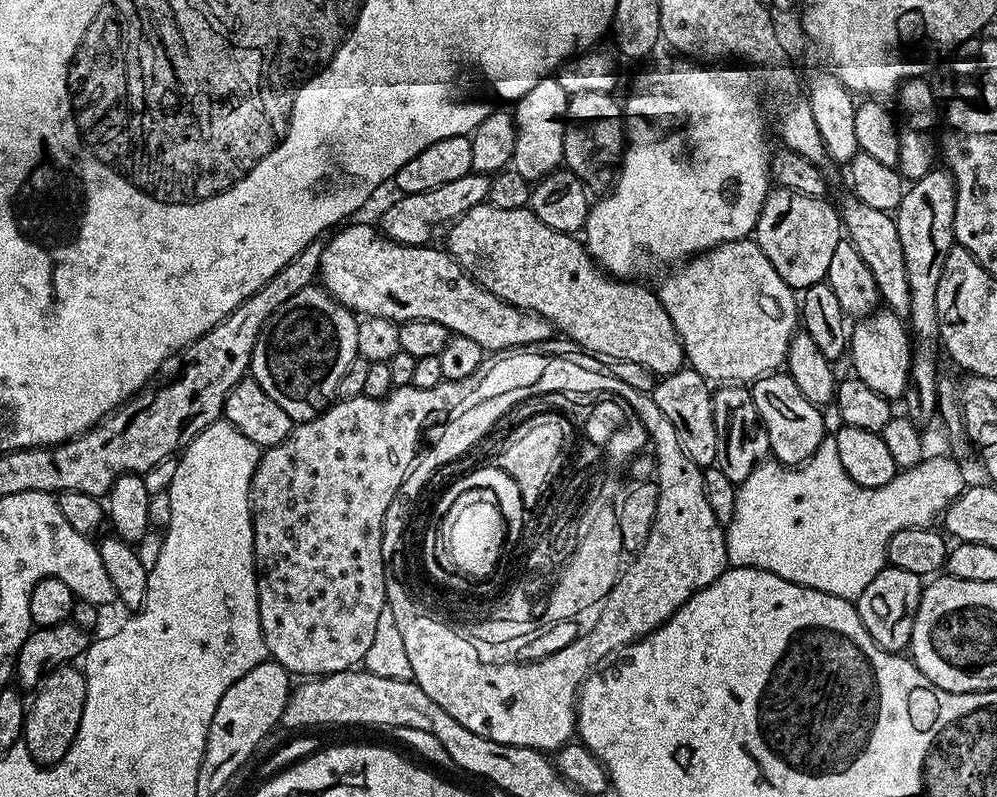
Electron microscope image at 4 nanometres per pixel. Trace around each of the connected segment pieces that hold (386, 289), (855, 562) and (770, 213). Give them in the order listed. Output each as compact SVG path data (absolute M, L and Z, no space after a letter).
M348 222L343 225L338 231L335 231L331 239L327 239L322 254L322 262L320 263L320 274L318 277L319 283L323 288L335 298L340 304L344 304L352 313L359 314L361 317L377 316L378 318L386 318L387 320L395 320L403 322L405 320L429 320L430 322L442 322L442 326L448 329L449 333L457 336L465 336L466 338L474 338L474 342L478 342L478 346L484 348L485 353L494 354L503 353L505 350L516 350L521 346L538 346L542 342L553 339L554 329L552 324L546 318L542 318L536 312L526 312L523 308L516 308L512 304L508 304L502 298L498 298L494 294L490 294L490 290L486 290L480 284L477 284L467 272L461 268L460 263L453 256L449 256L447 251L440 252L433 246L413 246L410 244L395 244L388 239L379 227L368 224L352 224L356 222Z
M832 434L825 435L815 454L799 466L779 464L774 458L763 460L750 474L750 478L743 480L736 489L734 518L726 525L724 537L729 565L734 568L761 568L767 572L778 574L778 578L786 578L795 584L801 584L814 590L822 590L826 594L834 594L838 598L846 598L855 602L862 594L862 590L866 590L866 586L870 586L870 582L874 582L874 578L878 578L880 571L888 564L888 547L894 534L907 528L927 528L935 525L938 518L943 517L944 511L964 492L966 481L964 481L964 472L960 469L959 462L951 460L948 456L931 456L921 460L913 468L897 471L896 476L890 478L890 482L886 482L886 486L878 486L877 488L858 486L858 482L854 482L854 478L850 478L850 474L846 474L846 469L842 467L842 461L838 459L838 442L835 435Z
M773 187L769 191L766 202L762 206L762 214L756 223L754 239L756 245L770 258L770 266L782 274L782 282L786 282L793 290L803 290L821 283L830 270L830 257L834 255L834 246L842 238L842 221L835 203L823 196L798 194L793 188Z

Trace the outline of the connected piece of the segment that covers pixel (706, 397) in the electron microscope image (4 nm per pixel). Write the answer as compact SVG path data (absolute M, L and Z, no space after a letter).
M687 366L669 376L659 377L650 393L658 410L662 410L662 414L666 414L666 419L670 421L670 426L674 426L674 434L678 434L678 442L682 442L682 450L686 450L689 458L701 466L715 465L718 450L712 394L709 381Z

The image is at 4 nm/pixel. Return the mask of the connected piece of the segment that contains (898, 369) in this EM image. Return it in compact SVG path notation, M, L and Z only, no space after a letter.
M887 310L863 317L850 332L850 360L855 379L866 382L870 390L878 390L893 402L899 401L908 389L908 375L912 369L912 346L909 329L901 317Z

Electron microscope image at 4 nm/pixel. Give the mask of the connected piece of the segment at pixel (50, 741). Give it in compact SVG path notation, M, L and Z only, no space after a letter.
M71 663L62 664L44 676L44 680L31 696L24 714L22 742L28 747L37 764L51 766L63 758L66 750L70 750L78 734L78 726L82 722L82 714L88 701L85 673L81 669L79 672Z

